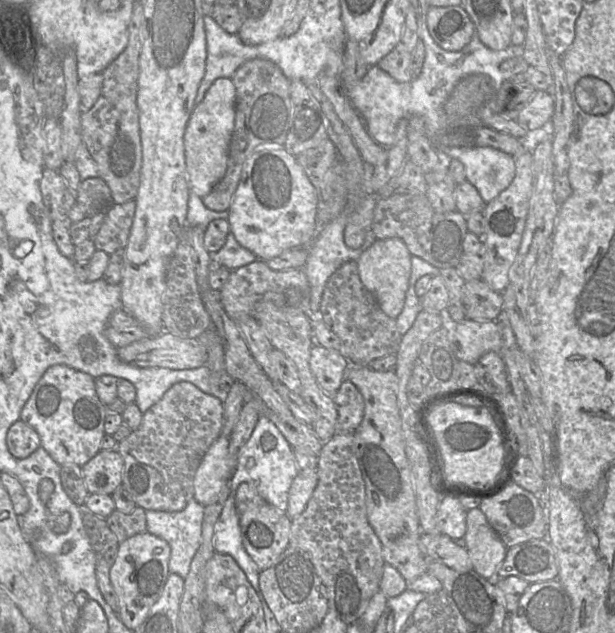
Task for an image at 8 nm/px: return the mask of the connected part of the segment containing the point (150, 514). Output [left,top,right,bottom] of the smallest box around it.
[146,500,205,578]

